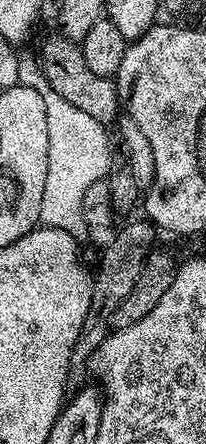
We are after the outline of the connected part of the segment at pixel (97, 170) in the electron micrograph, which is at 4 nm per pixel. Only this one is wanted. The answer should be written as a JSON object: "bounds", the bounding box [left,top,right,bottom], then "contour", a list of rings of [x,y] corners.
{"bounds":[18,55,114,239],"contour":[[[25,55],[18,59],[18,84],[27,85],[36,91],[44,99],[44,111],[48,114],[48,175],[44,175],[44,199],[40,199],[39,222],[47,229],[63,229],[68,231],[75,239],[82,239],[87,236],[86,224],[84,223],[84,194],[92,183],[105,180],[109,176],[110,166],[114,163],[110,141],[106,138],[107,126],[103,122],[92,119],[80,107],[72,107],[64,95],[60,95],[48,83],[48,79],[42,73],[42,66],[37,60],[34,61]]]}

